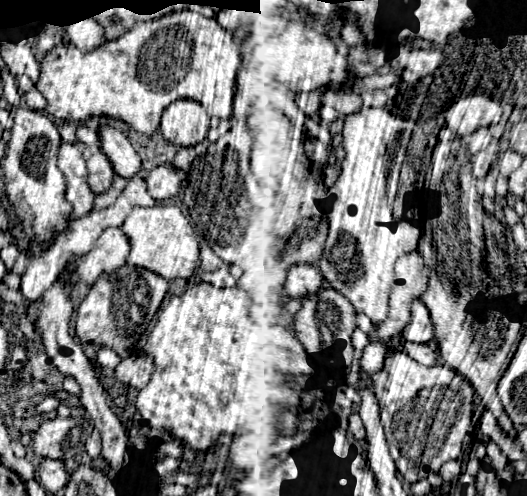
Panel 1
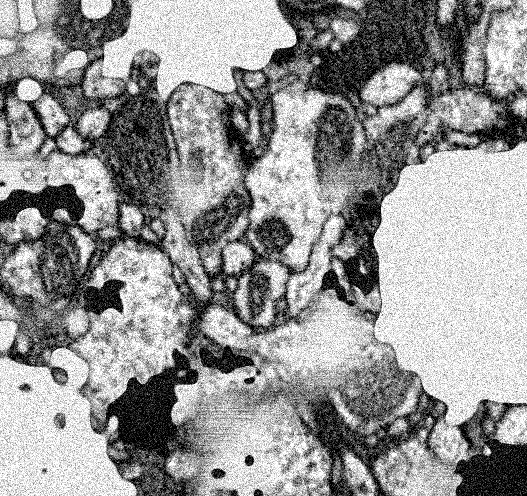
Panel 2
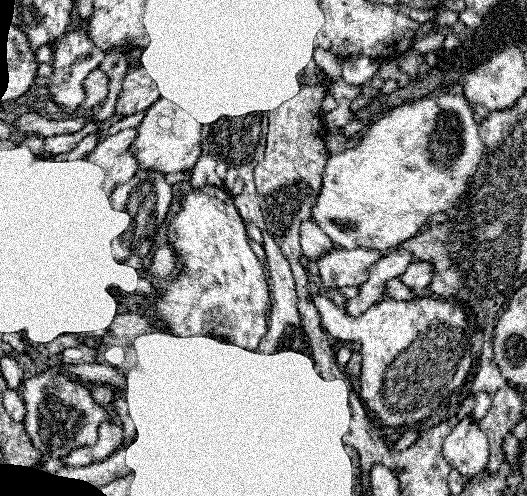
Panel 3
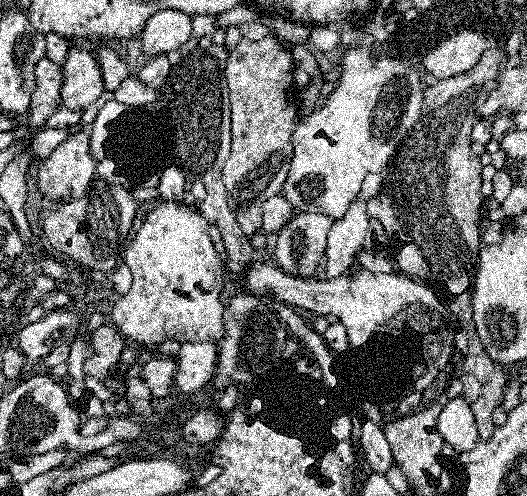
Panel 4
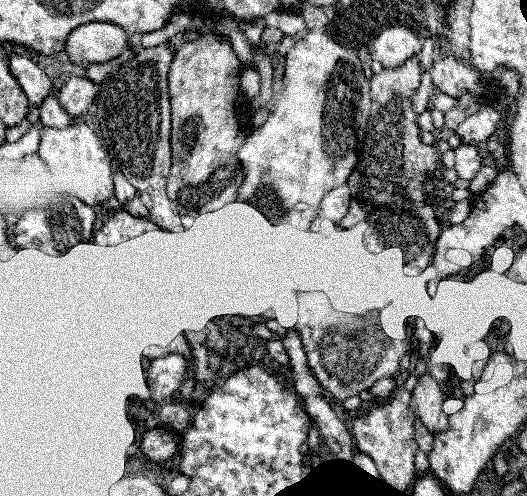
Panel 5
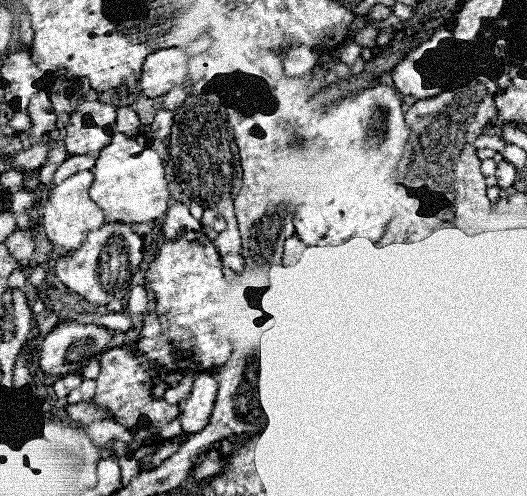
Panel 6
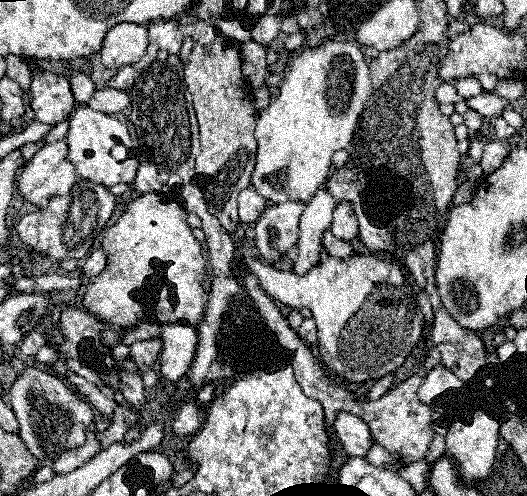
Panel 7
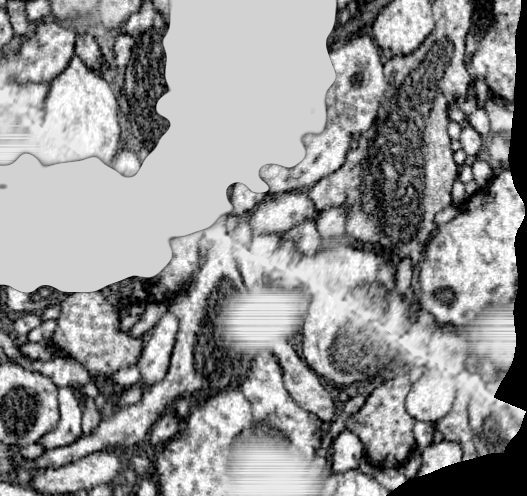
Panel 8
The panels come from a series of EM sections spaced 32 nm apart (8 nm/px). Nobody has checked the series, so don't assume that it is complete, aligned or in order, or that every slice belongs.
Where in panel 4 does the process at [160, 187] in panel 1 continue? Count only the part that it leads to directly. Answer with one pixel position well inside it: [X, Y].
[155, 73]

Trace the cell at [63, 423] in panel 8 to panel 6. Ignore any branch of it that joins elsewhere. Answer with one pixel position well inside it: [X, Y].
[109, 473]

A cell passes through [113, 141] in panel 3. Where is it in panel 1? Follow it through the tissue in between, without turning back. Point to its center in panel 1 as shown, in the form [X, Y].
[112, 251]

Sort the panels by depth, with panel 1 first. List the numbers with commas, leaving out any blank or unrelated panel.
1, 5, 2, 4, 7, 3, 6, 8

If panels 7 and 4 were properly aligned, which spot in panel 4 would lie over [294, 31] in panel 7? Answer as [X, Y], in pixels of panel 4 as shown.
[357, 47]

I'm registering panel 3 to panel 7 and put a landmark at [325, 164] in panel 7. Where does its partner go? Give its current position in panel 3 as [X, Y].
[415, 224]

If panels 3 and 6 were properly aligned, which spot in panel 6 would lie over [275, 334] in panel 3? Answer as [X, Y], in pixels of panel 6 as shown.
[244, 352]

